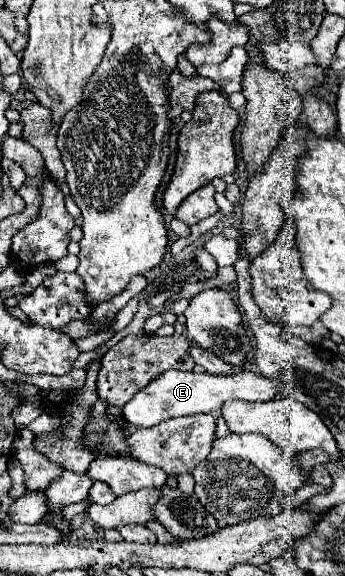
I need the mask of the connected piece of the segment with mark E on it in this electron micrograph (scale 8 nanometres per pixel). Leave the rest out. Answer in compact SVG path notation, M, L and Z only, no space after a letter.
M167 370L149 382L149 386L141 388L125 406L123 418L127 424L139 426L153 426L173 416L191 416L191 414L205 414L205 412L219 412L227 400L247 400L247 402L267 402L273 400L275 394L283 388L283 384L271 382L269 378L261 378L255 372L243 370L231 376L213 376L213 374L195 374L195 372L179 372Z

